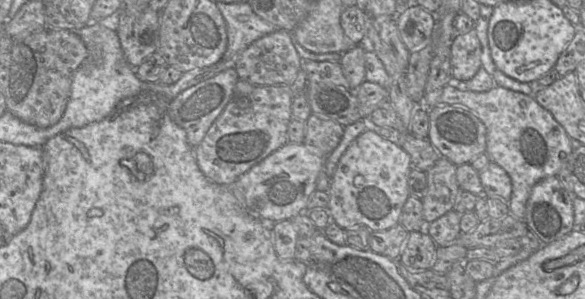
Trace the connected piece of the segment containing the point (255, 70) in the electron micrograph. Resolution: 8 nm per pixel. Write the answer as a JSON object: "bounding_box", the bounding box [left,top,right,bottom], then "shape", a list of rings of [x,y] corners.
{"bounding_box":[235,29,302,85],"shape":[[[277,29],[251,43],[240,55],[235,70],[240,79],[257,85],[291,85],[301,69],[302,58],[299,56],[290,32]]]}

